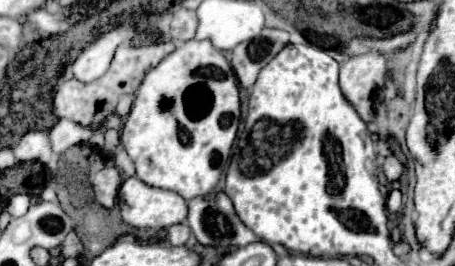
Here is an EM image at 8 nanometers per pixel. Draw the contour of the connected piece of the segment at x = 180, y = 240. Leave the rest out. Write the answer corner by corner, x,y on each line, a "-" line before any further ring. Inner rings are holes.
182,222
182,224
174,224
168,228
168,240
172,246
184,246
188,242
188,238
190,238
188,224

